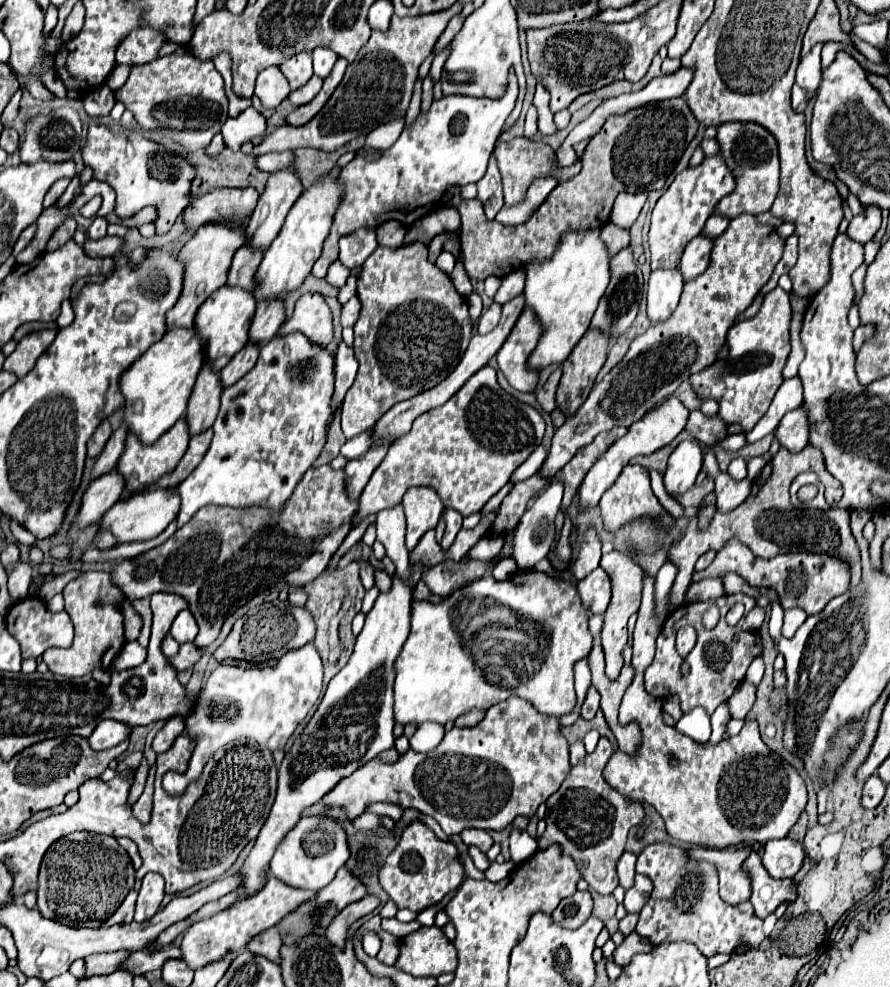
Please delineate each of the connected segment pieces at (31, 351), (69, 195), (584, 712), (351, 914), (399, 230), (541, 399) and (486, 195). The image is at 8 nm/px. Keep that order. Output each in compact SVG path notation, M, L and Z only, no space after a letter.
M39 330L33 334L27 334L15 348L11 356L5 358L3 370L17 374L17 378L23 378L29 374L37 362L37 358L51 346L55 340L57 330Z
M77 174L72 178L72 181L70 182L69 186L67 187L63 195L57 201L57 205L60 208L64 207L73 199L74 193L79 185L80 185L80 176L79 174Z
M591 686L589 692L587 692L587 698L583 702L583 708L581 708L581 718L583 720L591 720L599 710L599 692Z
M367 894L367 896L361 898L359 902L353 902L353 904L345 906L345 908L333 918L333 922L329 924L329 928L327 928L327 940L329 940L331 944L337 944L339 948L343 948L349 926L351 926L355 920L359 920L359 918L367 916L369 912L373 912L379 904L381 904L381 902L379 902L377 896L369 896L369 894Z
M391 220L391 222L387 222L387 224L381 224L375 232L377 232L377 242L379 242L379 246L389 246L389 248L399 248L399 246L403 246L405 228L403 228L399 222L395 222L395 220Z
M557 368L557 370L547 378L547 382L543 384L543 388L537 390L537 394L535 394L539 406L541 406L545 412L549 412L549 414L557 408L557 404L555 404L555 390L557 390L559 378L561 378L561 368Z
M495 158L489 160L489 168L487 168L485 176L477 182L477 188L479 188L479 200L485 208L485 216L489 220L493 220L504 205L502 178L497 170Z

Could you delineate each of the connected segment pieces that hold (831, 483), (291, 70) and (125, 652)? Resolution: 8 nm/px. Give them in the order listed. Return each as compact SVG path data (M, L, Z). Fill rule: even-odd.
M828 472L819 476L820 482L825 487L825 499L830 506L835 506L842 498L843 489L840 482Z
M297 54L297 56L291 56L289 60L285 60L281 66L281 72L285 74L285 78L289 80L289 86L291 90L297 90L301 88L303 84L309 82L309 78L313 76L313 68L311 68L311 54Z
M127 642L125 648L121 650L121 656L113 660L111 670L127 670L133 666L139 666L145 660L145 648L141 648L137 642Z

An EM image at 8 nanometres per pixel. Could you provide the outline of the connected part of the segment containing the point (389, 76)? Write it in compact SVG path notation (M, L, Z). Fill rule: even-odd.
M459 1L453 8L415 16L415 18L399 18L393 16L387 32L371 32L369 42L361 48L357 54L357 60L353 60L347 66L347 72L329 98L329 102L323 106L323 110L307 124L295 128L295 126L279 126L271 134L265 136L261 144L257 144L251 152L251 156L261 156L267 152L283 152L283 150L295 150L303 146L311 146L317 150L337 150L349 140L357 136L365 136L371 130L375 130L381 124L387 124L395 116L403 114L409 106L413 84L417 80L417 72L421 62L433 52L435 42L443 34L449 20L461 12L463 4Z

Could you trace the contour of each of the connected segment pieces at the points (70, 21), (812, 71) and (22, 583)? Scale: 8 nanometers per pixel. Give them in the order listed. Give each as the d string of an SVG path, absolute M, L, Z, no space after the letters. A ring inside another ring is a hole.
M77 2L77 4L73 6L71 14L69 14L67 20L65 20L65 28L63 28L63 32L61 32L63 38L73 38L73 36L77 36L79 30L81 30L81 26L83 26L83 18L85 18L85 8L83 8L81 2Z
M819 43L813 46L811 52L803 56L803 60L801 60L799 68L797 68L795 84L801 86L801 88L807 92L807 100L795 110L795 112L799 112L799 114L805 112L809 100L815 96L817 86L819 86L819 82L821 82L821 76L819 76L819 74L821 74L821 51L823 46L824 43Z
M17 562L9 570L9 594L15 602L23 600L27 596L27 590L31 584L31 572L33 572L33 568L27 562Z

